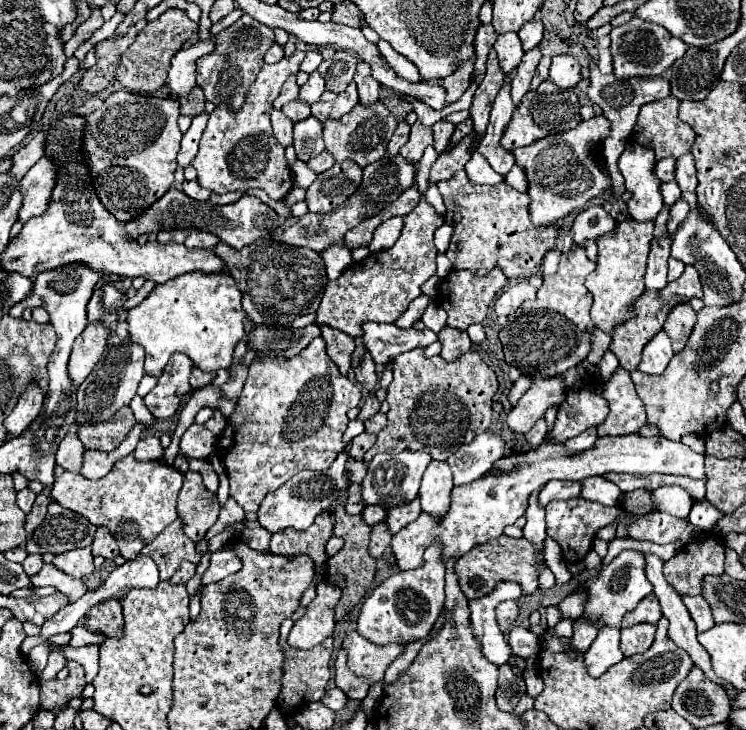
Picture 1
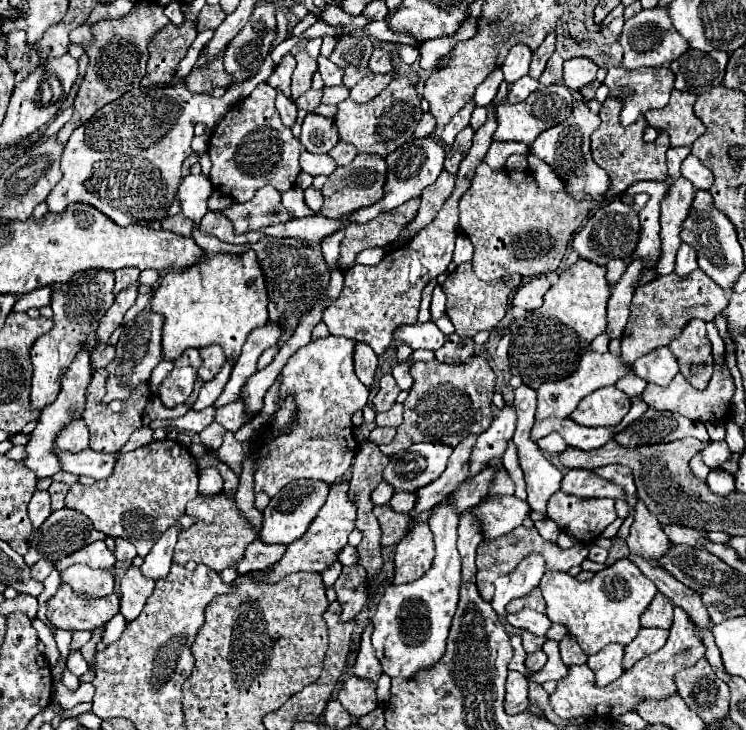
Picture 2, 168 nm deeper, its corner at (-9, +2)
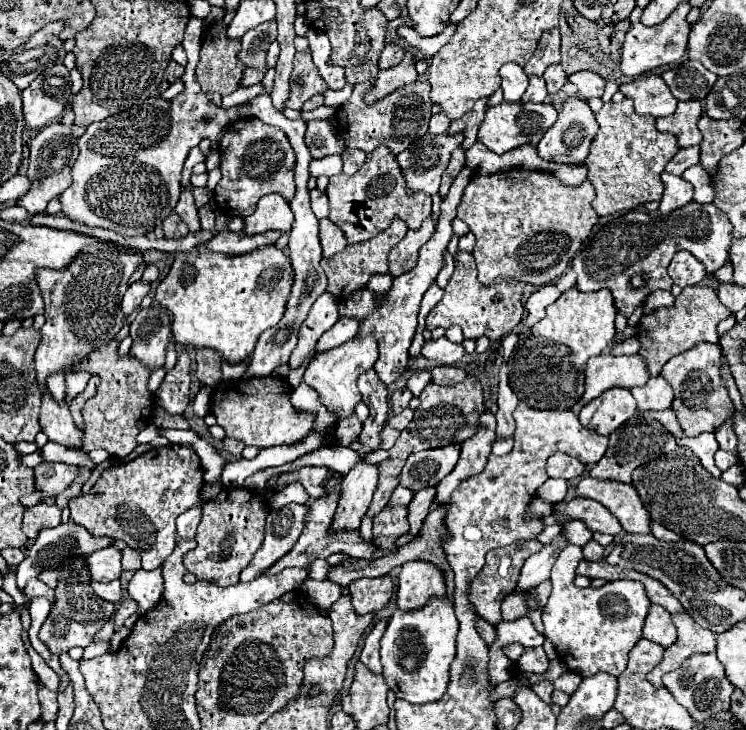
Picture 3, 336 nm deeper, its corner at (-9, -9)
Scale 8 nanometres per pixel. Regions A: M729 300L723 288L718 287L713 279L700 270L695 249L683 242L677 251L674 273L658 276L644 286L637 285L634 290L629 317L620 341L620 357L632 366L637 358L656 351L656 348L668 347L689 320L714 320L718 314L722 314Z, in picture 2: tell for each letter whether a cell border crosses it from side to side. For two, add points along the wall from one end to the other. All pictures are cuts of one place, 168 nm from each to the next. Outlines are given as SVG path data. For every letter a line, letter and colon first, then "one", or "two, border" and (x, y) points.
A: two, border (698, 267), (685, 276), (679, 276), (674, 273)

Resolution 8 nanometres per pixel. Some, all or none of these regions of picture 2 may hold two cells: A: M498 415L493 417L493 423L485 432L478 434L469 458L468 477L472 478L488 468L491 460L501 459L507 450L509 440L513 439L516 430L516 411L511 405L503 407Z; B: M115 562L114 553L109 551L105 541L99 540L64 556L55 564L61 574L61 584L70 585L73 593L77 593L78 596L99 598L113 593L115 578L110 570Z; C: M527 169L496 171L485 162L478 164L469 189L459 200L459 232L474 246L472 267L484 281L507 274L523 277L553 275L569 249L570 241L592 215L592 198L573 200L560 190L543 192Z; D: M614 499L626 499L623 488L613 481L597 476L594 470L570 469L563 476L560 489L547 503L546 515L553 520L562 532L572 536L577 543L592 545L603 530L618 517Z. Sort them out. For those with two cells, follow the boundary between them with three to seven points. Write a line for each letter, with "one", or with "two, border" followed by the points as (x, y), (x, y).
A: one
B: two, border (110, 569), (94, 568), (82, 563), (72, 563), (60, 571)
C: one
D: two, border (560, 490), (581, 498), (609, 497), (613, 499)

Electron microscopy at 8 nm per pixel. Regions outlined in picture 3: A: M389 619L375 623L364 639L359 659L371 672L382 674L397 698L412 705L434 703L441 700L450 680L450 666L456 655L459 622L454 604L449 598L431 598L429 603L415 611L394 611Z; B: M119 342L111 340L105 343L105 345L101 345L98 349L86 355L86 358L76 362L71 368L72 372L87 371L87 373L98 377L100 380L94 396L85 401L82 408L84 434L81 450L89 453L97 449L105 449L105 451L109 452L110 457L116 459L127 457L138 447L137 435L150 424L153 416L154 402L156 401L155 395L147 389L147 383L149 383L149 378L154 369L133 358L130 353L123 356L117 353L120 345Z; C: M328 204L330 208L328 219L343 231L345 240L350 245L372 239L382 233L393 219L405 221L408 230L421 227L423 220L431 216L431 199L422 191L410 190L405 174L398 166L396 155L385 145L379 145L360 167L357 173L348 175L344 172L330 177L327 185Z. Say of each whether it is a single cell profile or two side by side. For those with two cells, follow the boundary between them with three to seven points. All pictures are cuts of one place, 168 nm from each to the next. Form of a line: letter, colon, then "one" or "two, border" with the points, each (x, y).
A: two, border (388, 619), (379, 642), (379, 659), (382, 673)
B: one
C: one

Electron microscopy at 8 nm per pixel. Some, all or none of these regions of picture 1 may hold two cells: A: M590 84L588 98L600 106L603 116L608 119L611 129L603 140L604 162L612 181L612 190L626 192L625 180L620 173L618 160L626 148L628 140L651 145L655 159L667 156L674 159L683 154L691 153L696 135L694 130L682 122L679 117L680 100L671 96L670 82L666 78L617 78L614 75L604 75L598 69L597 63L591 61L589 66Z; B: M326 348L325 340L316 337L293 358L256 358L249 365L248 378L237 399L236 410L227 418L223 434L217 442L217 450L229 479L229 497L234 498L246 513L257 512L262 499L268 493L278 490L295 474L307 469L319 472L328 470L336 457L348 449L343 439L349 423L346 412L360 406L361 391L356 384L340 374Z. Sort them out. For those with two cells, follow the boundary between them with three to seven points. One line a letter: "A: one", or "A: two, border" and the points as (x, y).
A: two, border (670, 95), (655, 101), (649, 101), (639, 110), (635, 124), (630, 132), (630, 139)
B: one

